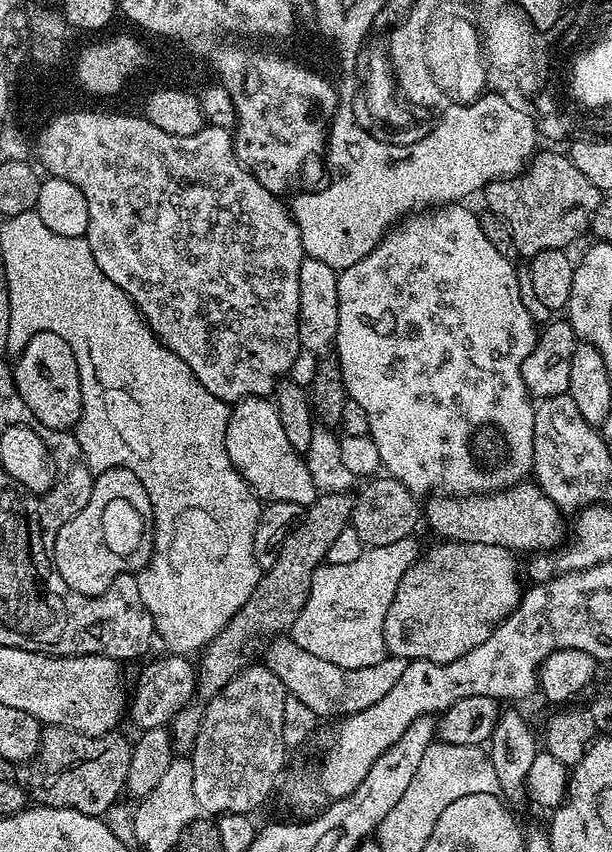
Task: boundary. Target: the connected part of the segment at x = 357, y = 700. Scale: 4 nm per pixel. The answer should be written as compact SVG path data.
M288 634L273 636L267 641L262 652L264 667L278 674L282 686L286 686L288 695L298 698L314 711L317 718L343 718L360 713L374 706L402 678L408 661L400 656L386 656L374 666L346 668L335 666L324 658L310 653Z

